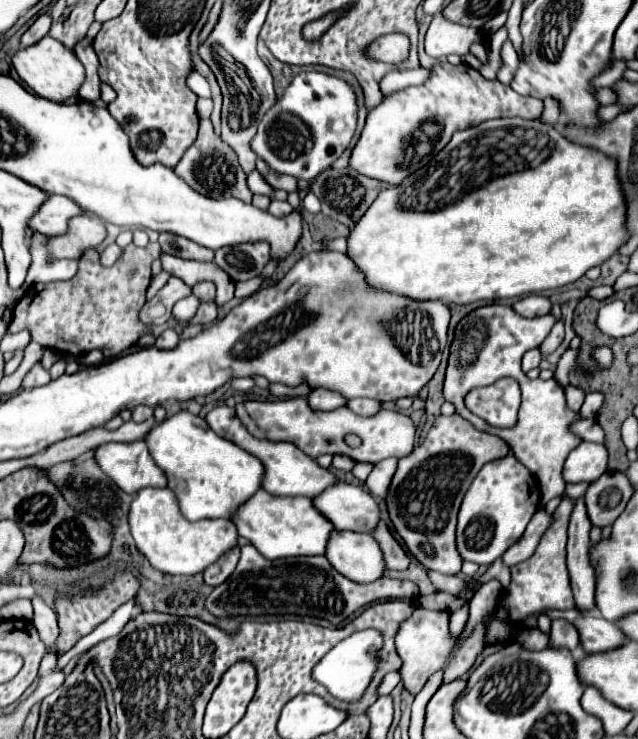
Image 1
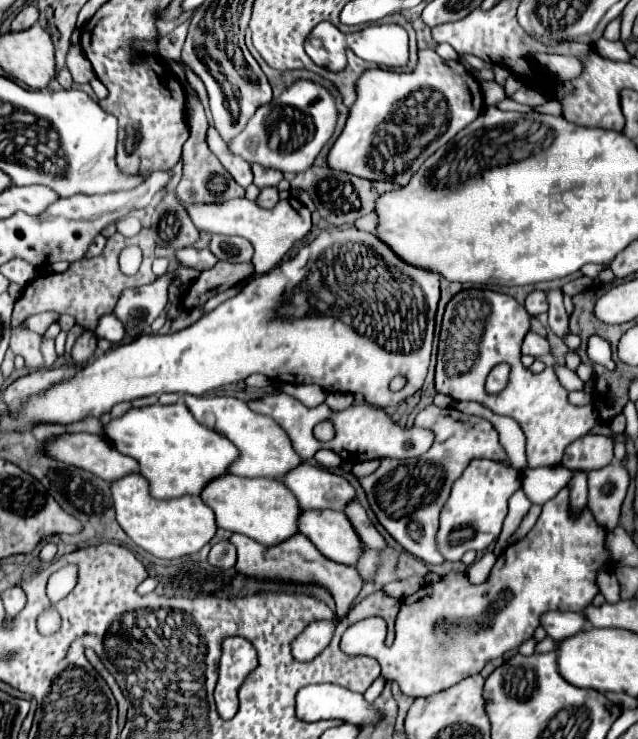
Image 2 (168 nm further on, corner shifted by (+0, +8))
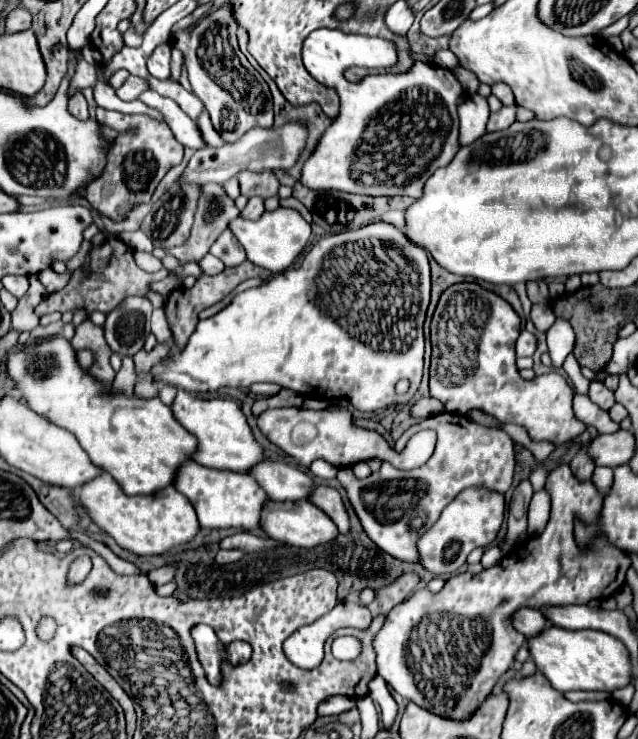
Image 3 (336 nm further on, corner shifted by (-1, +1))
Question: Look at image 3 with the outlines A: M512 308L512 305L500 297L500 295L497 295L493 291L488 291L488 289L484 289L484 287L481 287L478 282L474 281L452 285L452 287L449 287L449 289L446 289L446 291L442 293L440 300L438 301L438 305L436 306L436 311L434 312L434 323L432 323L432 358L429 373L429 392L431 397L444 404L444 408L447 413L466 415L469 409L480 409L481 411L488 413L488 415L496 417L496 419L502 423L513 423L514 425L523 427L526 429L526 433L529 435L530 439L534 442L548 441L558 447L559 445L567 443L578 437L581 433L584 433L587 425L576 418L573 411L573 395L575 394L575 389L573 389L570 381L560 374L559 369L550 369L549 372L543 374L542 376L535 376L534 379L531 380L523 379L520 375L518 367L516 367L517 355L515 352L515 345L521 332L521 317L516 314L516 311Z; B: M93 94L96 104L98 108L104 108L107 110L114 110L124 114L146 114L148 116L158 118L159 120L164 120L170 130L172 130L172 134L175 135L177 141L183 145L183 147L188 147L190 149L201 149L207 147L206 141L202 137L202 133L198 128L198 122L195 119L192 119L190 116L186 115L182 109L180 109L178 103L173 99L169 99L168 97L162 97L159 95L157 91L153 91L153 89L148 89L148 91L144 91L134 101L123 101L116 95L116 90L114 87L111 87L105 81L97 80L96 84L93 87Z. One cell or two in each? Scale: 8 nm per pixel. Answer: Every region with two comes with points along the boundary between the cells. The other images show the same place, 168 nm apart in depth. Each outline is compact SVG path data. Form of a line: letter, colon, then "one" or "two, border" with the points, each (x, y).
A: one
B: two, border (138, 99), (147, 106), (154, 108), (163, 119)

